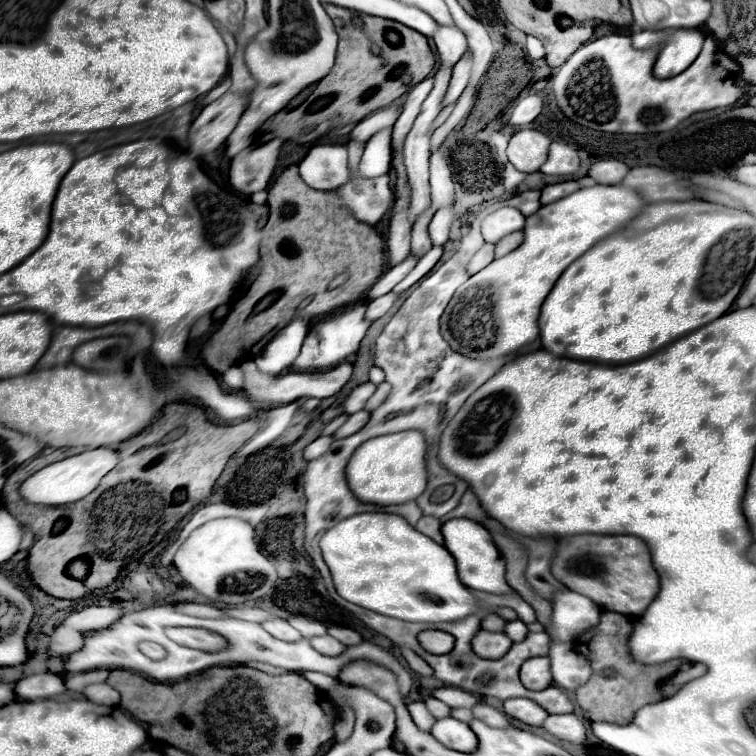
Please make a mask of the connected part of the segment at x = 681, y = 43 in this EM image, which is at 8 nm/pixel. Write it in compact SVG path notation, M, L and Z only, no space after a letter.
M643 30L633 34L633 48L649 50L659 46L653 76L671 78L681 74L695 61L704 40L705 35L701 30L675 30L675 32Z

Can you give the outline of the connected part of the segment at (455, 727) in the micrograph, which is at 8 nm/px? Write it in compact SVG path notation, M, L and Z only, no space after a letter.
M451 716L437 720L429 732L443 746L447 746L451 750L473 752L477 748L477 736L473 734L473 730L465 722L459 722L455 718L451 718Z

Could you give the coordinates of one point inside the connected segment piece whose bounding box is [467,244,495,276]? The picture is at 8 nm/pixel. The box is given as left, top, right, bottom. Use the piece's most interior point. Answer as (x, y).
(485, 256)

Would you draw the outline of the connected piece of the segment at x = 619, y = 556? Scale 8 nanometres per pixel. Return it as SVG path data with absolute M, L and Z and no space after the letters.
M581 534L581 536L571 536L559 540L559 550L557 556L553 558L551 566L553 576L567 588L581 592L595 600L603 610L619 612L631 618L639 618L647 606L653 602L653 598L659 592L659 574L653 568L651 554L647 544L637 538L637 536L603 536L603 534Z

